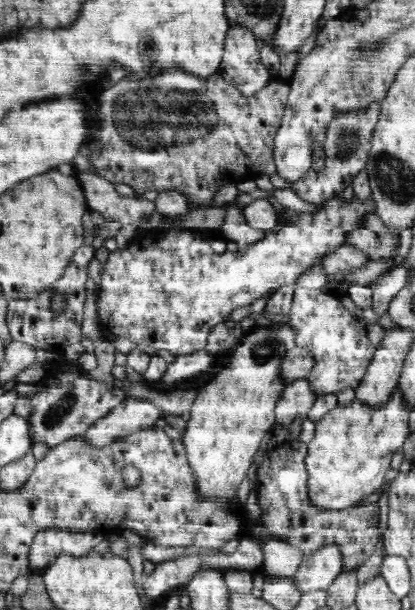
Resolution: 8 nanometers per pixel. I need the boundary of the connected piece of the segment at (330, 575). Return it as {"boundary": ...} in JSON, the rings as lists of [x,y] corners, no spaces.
{"boundary":[[[331,546],[317,554],[303,557],[302,563],[289,577],[292,587],[300,594],[326,591],[341,573],[338,547]]]}

